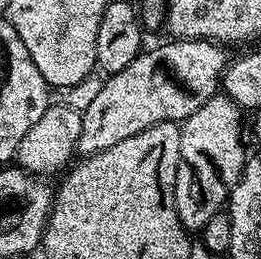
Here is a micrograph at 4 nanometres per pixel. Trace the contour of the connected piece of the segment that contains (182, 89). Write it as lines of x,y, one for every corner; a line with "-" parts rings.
168,39
168,44
148,47
140,52
125,70
110,73
95,92
95,97
82,109
81,138
77,149
86,158
133,134
141,134
154,124
174,120
182,122
198,110
210,96
221,88
223,69
229,63
228,49
211,40

